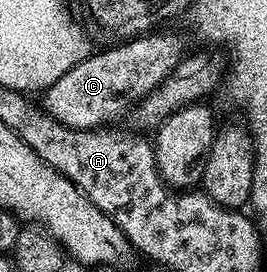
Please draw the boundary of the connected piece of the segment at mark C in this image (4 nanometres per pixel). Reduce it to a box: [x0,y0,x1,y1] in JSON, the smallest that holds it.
[41,31,188,130]

